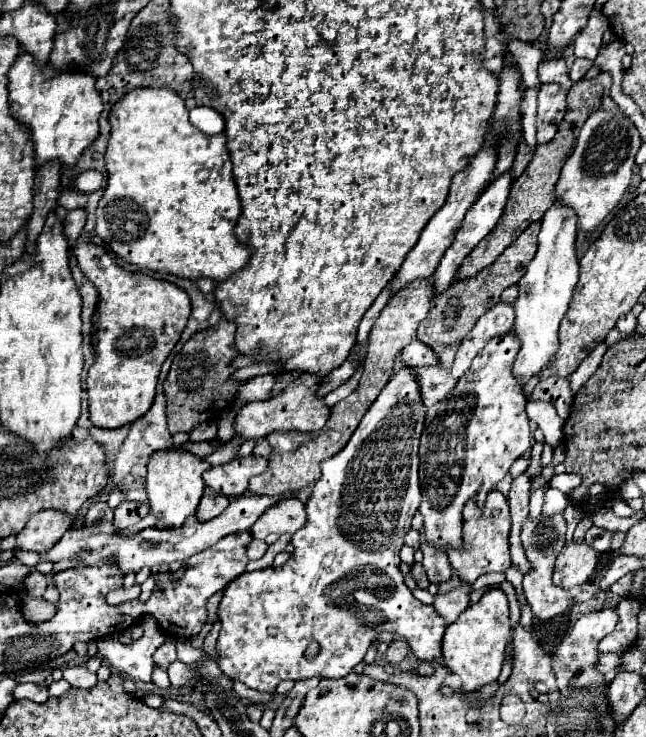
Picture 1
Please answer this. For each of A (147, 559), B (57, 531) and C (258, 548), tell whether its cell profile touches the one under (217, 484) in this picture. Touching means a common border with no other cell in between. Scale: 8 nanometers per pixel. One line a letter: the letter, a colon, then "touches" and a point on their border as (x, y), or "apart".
A: touches (238, 497)
B: apart
C: apart

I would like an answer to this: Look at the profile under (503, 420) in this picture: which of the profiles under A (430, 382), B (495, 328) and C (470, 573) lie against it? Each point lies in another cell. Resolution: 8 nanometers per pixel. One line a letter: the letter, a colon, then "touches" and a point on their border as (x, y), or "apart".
A: touches (444, 396)
B: touches (480, 352)
C: touches (462, 519)

